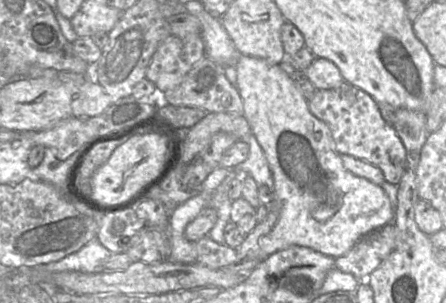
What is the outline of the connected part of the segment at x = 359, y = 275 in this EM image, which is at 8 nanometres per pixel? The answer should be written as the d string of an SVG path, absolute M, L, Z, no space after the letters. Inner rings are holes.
M394 220L362 237L347 253L335 258L334 267L357 279L366 279L395 248Z

